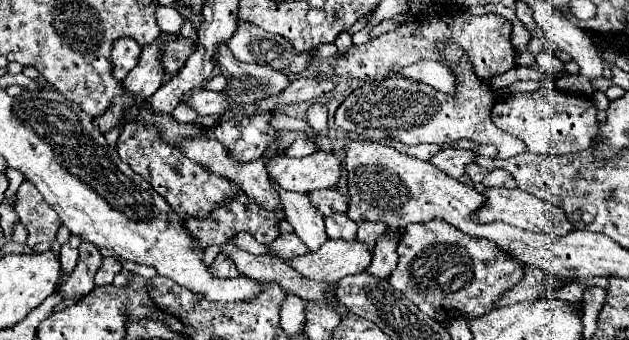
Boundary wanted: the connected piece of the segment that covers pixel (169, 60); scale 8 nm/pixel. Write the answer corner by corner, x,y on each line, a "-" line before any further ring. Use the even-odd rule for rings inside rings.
178,36
174,40
168,40
162,44
162,54
160,54
160,62
162,62
162,68
166,74
178,74
184,64
186,64
186,58
192,54
195,50
195,45
192,41
183,36

